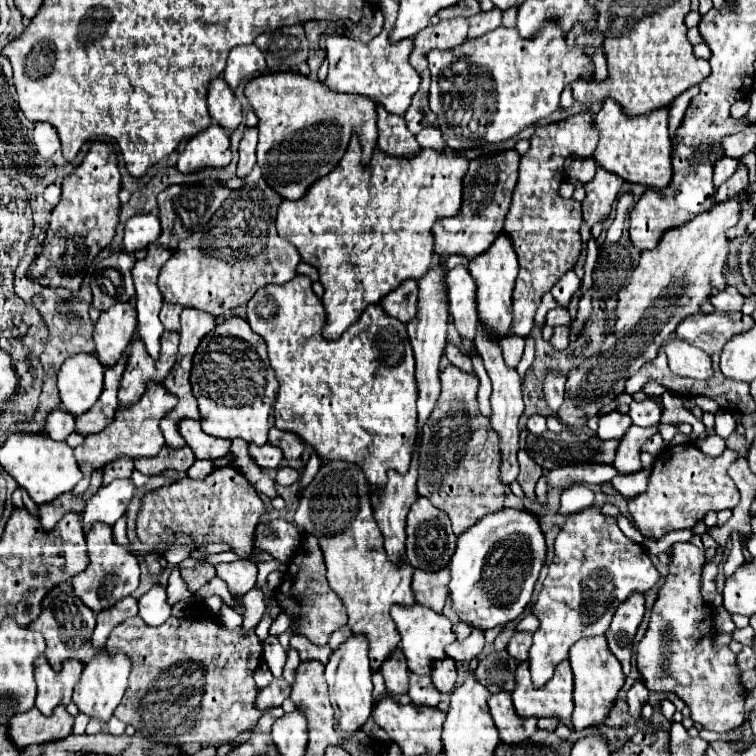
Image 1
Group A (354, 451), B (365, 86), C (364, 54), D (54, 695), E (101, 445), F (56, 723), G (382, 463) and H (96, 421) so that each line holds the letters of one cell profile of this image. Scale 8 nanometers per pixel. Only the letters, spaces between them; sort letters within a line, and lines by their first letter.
A G
B C
D
E
F
H

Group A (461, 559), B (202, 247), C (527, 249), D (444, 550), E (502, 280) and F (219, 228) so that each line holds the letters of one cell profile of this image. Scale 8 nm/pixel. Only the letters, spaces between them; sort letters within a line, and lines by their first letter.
A
B F
C
D
E

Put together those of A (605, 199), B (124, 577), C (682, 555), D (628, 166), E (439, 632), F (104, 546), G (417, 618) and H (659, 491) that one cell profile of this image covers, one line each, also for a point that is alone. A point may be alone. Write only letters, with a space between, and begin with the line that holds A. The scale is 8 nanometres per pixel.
A
B F
C
D
E G
H

